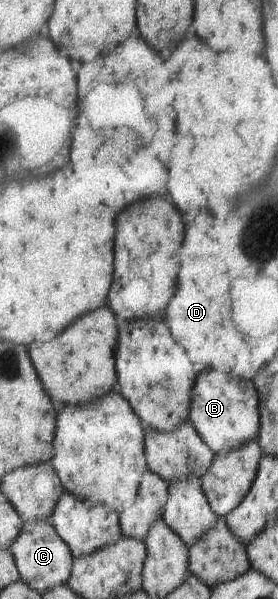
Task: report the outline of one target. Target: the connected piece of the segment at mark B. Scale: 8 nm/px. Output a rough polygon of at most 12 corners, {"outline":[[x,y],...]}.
{"outline":[[200,372],[190,421],[217,456],[261,433],[254,382]]}

